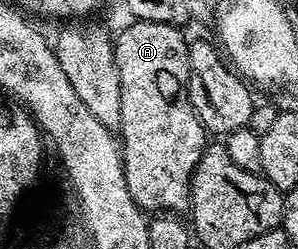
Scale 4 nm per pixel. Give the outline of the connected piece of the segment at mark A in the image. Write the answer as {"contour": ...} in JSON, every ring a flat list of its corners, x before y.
{"contour":[[138,20,130,23,132,26,127,26,120,32,119,38,114,39,115,62,117,72,119,73,120,88,121,88,121,143,123,154,123,168,125,180,128,181,129,193,135,201,136,205,144,212,183,212,188,209,191,200,191,177,197,168,197,164,203,155,203,149,209,145,208,131,203,129,203,125,199,123,199,118,195,114,195,109,191,103,191,97,187,91,189,84,189,56,187,48,189,45,188,39,183,39,178,29,169,24,153,24,152,22,141,22]]}

